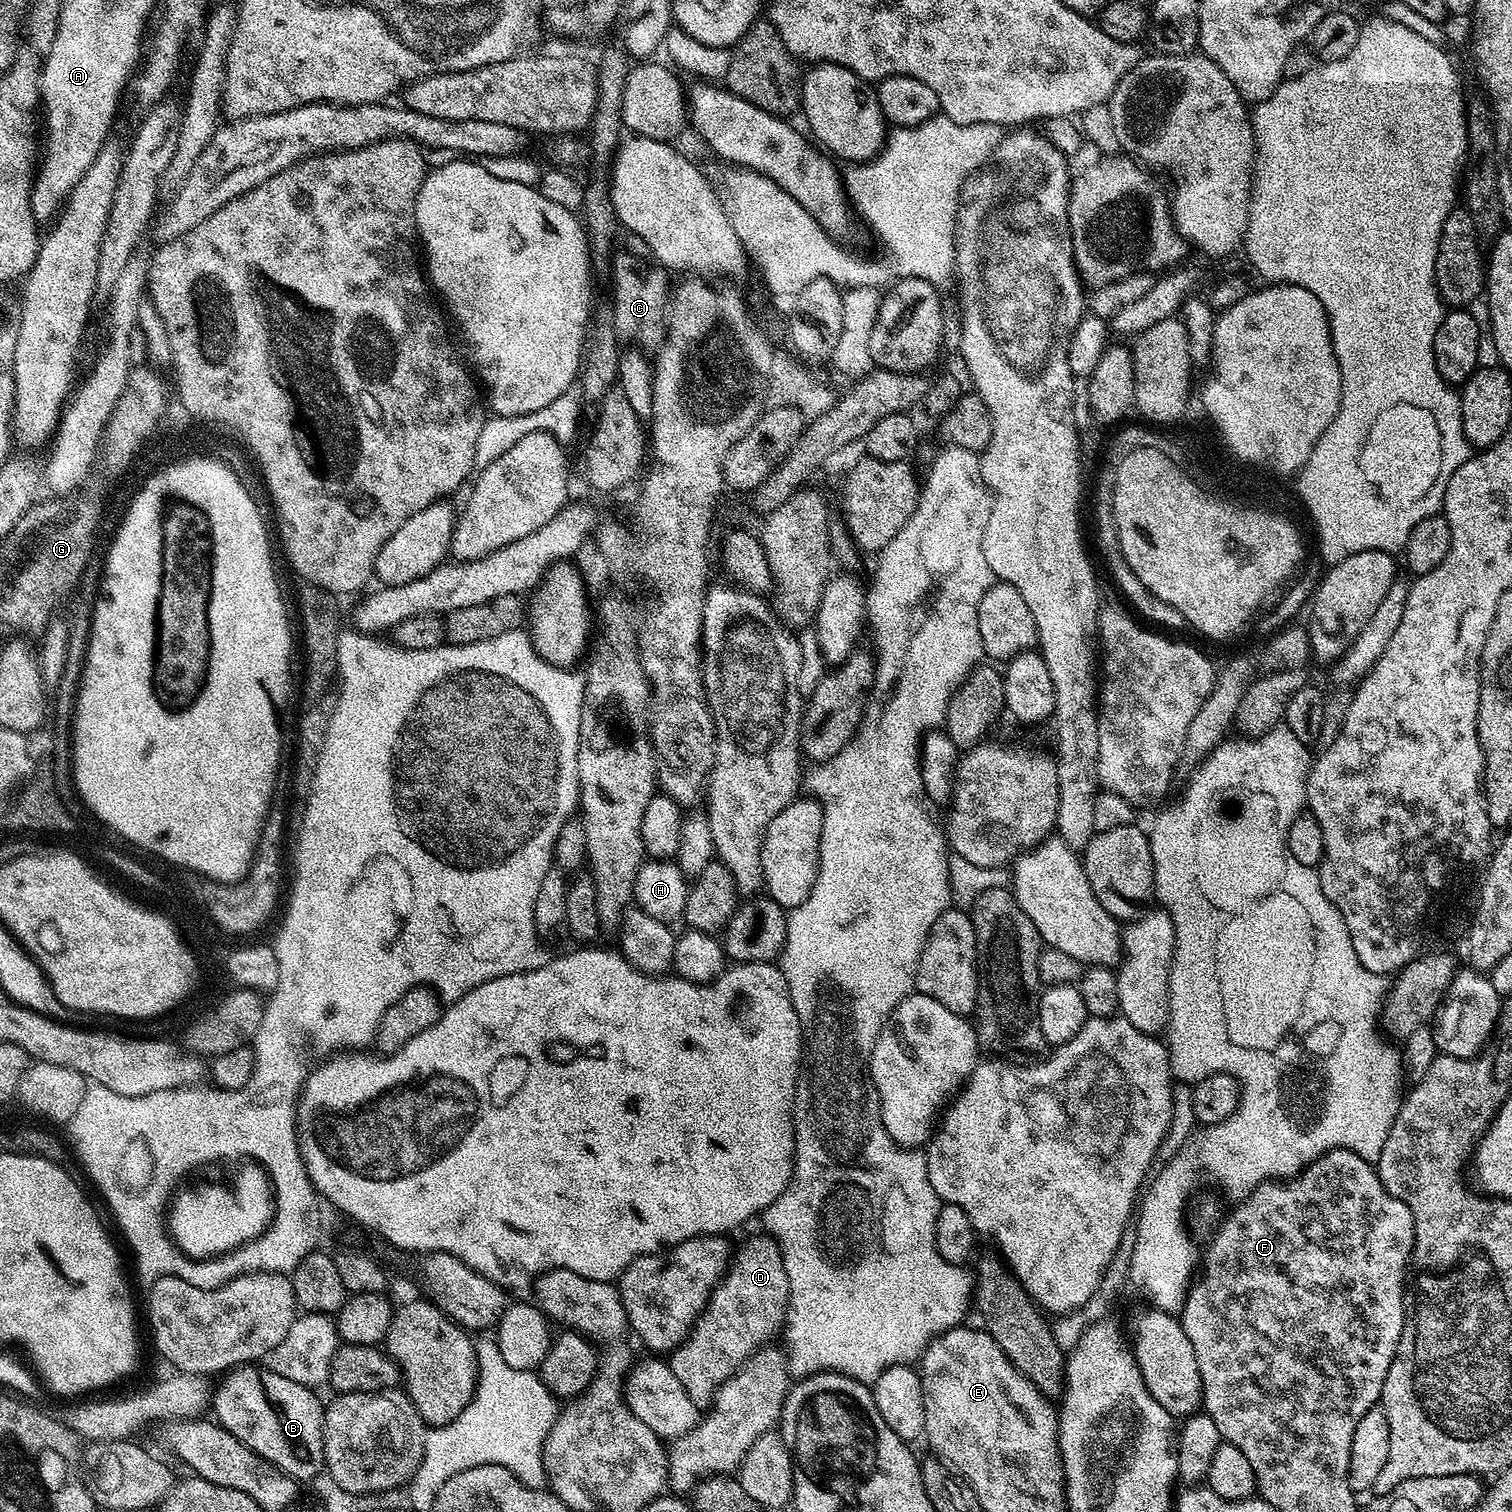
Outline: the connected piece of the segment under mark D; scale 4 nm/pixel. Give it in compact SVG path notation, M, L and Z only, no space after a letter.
M759 1235L735 1249L727 1272L712 1291L692 1333L667 1357L670 1370L674 1370L698 1409L711 1408L717 1390L786 1323L790 1278L786 1278L782 1250L771 1236Z

